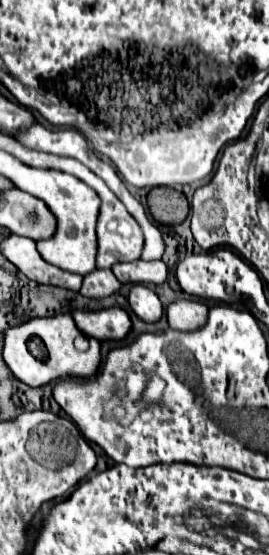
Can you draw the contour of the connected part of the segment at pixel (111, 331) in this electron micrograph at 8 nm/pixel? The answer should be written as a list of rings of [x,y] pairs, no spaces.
[[[120,306],[100,310],[72,308],[72,318],[84,334],[98,340],[122,340],[132,326],[126,310],[122,310]]]

